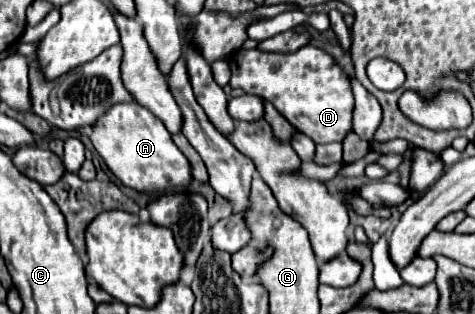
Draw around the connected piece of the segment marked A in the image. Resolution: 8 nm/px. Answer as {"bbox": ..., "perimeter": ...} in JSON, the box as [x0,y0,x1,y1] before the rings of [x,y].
{"bbox":[90,102,194,194],"perimeter":[[[138,102],[116,104],[92,126],[90,140],[110,172],[140,194],[166,194],[188,188],[194,180],[192,164],[172,142],[164,124]]]}

